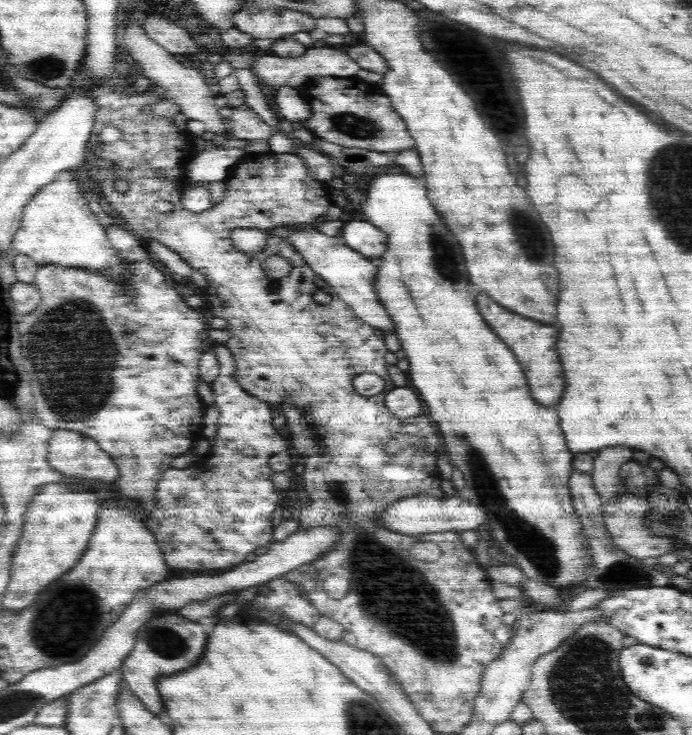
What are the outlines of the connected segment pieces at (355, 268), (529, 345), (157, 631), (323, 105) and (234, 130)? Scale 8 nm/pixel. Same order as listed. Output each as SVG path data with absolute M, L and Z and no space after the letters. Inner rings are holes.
M311 226L296 228L287 239L303 256L306 264L334 288L340 300L345 301L351 311L366 324L382 329L385 334L396 332L393 320L386 312L385 305L379 300L376 286L373 284L373 280L377 276L377 260L364 256L362 253L346 246L339 236L328 236Z
M480 294L476 298L476 306L491 330L500 336L507 346L510 346L514 358L518 359L518 363L522 365L522 372L526 375L527 383L530 385L530 394L534 400L544 407L556 407L566 386L564 376L562 376L562 366L556 354L558 330L554 326L538 324L534 320L526 320L523 316L512 314L486 294Z
M162 612L156 618L148 619L136 631L134 648L121 664L121 673L128 688L146 705L151 713L164 716L165 704L162 702L156 680L160 676L178 674L180 670L190 668L204 652L209 634L206 626L198 621L183 618L177 612Z
M357 75L345 78L314 76L302 84L299 96L311 105L312 114L306 120L293 121L294 130L304 127L326 142L376 152L405 151L416 146L406 121L393 110L379 84L366 84Z
M244 104L232 108L229 122L229 137L247 140L246 146L242 150L247 153L271 152L271 145L268 144L268 140L276 132L248 105Z

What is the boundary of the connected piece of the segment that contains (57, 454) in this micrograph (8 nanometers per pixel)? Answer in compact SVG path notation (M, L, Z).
M54 429L47 444L47 461L52 469L74 478L94 478L102 482L119 479L118 465L94 439L76 431Z

